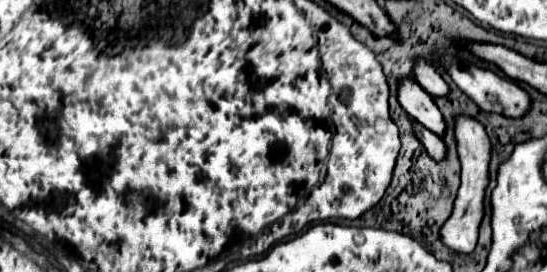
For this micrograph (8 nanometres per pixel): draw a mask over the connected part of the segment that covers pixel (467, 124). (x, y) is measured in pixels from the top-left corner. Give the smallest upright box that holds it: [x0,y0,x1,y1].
[439,116,491,254]

